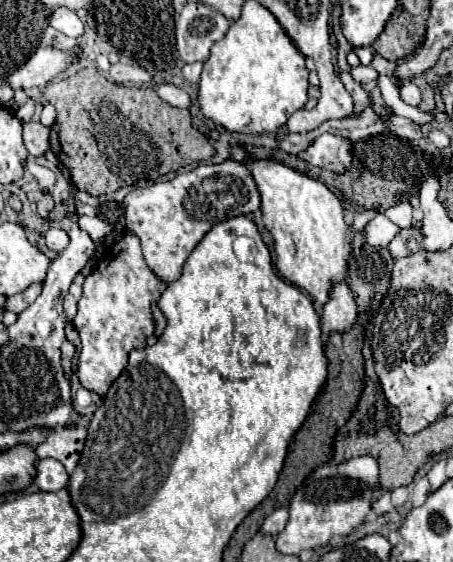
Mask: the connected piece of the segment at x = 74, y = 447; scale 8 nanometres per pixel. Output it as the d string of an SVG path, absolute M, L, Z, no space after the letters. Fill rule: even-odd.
M82 425L56 427L50 433L50 437L46 439L46 443L38 445L34 449L34 453L38 459L44 459L44 457L58 459L70 475L76 469L80 451L84 449L84 441L86 441L86 427L82 427Z

